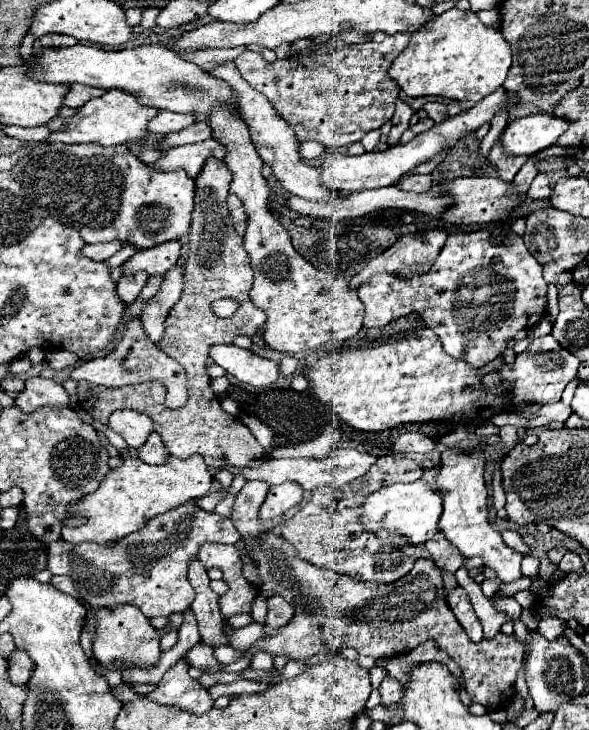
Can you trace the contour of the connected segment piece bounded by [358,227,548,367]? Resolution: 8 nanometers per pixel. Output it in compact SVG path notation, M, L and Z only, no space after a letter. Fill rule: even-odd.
M502 227L502 233L496 237L494 229L478 229L470 233L456 233L448 235L440 255L432 261L430 269L426 273L414 275L414 277L396 277L392 273L378 273L372 275L366 283L358 287L358 297L362 299L366 307L366 319L364 327L376 327L382 329L388 323L418 311L426 325L440 337L444 351L452 357L464 359L474 367L482 367L488 361L494 361L500 351L506 347L506 343L526 327L532 327L544 317L546 313L546 281L542 277L540 263L530 255L520 235L516 235L510 227ZM486 269L486 285L476 283L476 273Z

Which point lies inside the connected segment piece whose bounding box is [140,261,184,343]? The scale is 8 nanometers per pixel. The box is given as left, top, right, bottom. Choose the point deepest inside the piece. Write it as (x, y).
(155, 311)

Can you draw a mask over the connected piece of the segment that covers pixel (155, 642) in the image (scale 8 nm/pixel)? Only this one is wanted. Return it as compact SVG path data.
M120 605L118 609L96 609L98 627L94 637L94 657L100 665L134 665L138 669L152 669L162 657L160 631L134 605Z

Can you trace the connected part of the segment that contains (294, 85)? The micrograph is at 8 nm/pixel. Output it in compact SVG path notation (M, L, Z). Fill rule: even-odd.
M382 32L374 33L368 43L345 44L335 40L322 45L320 50L308 56L298 59L276 59L274 63L264 61L260 53L244 51L234 63L240 71L240 75L256 89L260 91L278 114L292 125L296 137L300 143L304 141L318 141L324 145L324 149L344 149L364 137L366 131L382 127L388 119L392 119L394 103L398 99L400 87L388 77L388 67L392 65L394 57L402 53L402 49L408 45L410 33L397 33L384 35Z

